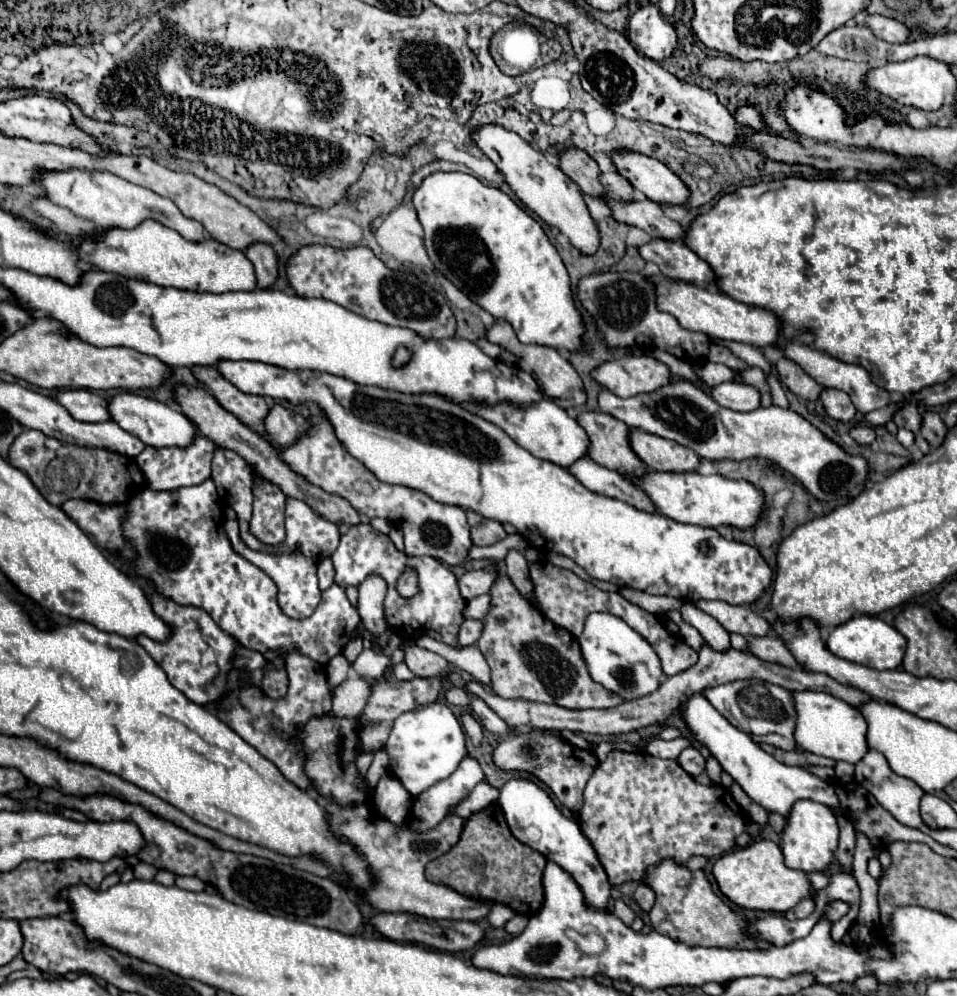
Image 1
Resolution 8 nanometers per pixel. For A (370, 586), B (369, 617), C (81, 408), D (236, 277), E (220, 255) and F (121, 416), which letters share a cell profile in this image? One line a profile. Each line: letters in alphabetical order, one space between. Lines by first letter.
A B
C
D E
F

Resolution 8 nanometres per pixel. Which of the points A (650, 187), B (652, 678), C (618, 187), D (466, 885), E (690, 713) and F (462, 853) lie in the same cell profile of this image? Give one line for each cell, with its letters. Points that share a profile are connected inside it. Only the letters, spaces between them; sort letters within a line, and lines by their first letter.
A
B
C
D F
E

